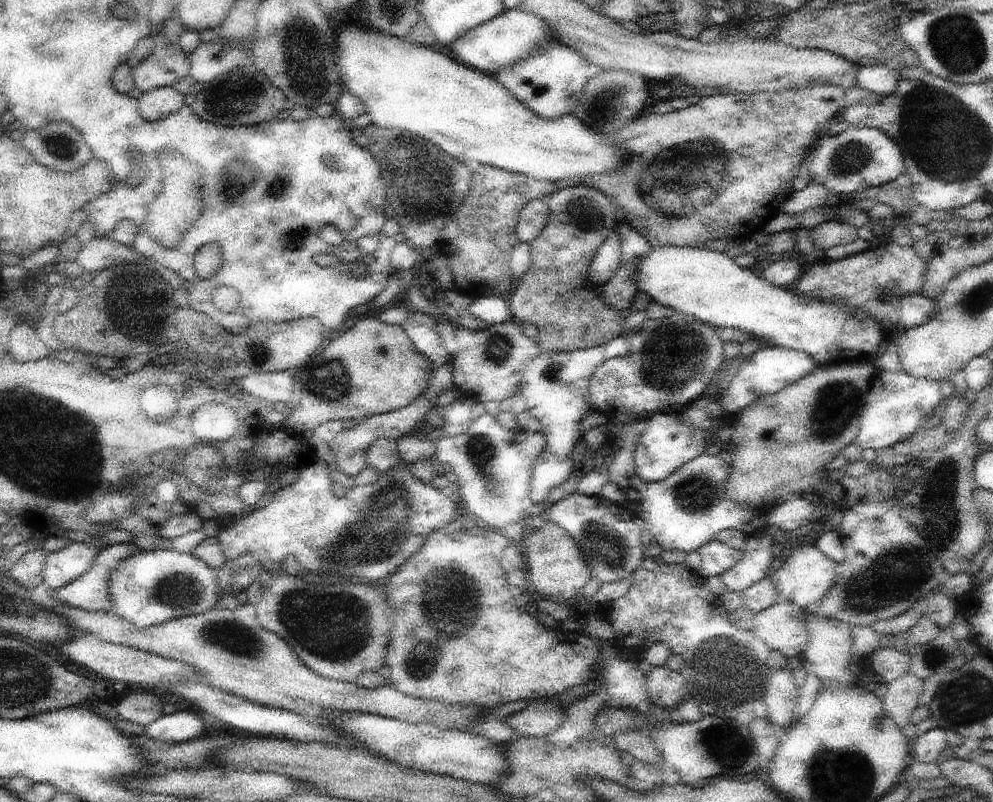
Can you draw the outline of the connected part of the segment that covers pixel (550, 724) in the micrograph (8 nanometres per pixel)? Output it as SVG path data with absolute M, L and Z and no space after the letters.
M559 699L532 702L504 718L520 736L545 737L558 730L565 719L567 704Z

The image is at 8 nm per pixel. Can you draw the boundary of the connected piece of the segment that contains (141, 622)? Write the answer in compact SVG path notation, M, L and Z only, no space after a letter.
M176 550L144 551L123 560L111 574L111 599L114 608L111 613L123 616L138 628L148 628L188 615L197 615L213 609L222 598L219 587L219 568L213 569L192 553Z

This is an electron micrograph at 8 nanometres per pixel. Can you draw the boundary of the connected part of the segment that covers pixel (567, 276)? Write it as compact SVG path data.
M589 184L564 187L546 200L551 213L542 234L530 243L530 270L516 280L508 301L513 318L529 322L539 332L543 351L587 349L623 334L627 313L621 313L601 297L589 281L590 265L598 249L616 232L616 203Z

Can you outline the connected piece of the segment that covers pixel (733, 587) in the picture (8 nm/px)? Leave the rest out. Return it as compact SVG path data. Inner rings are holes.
M770 533L747 536L743 557L720 575L728 591L745 591L752 584L768 576L771 562L775 559L772 547L775 545Z

